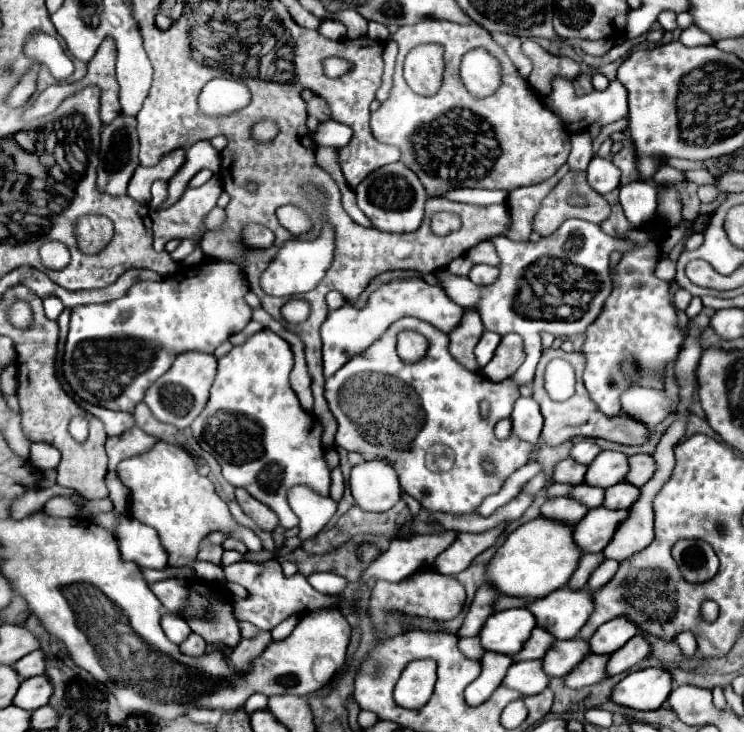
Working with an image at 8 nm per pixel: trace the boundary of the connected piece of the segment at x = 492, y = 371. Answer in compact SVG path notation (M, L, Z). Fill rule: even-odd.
M507 334L501 338L495 356L481 372L489 380L505 380L511 374L515 374L515 370L523 364L523 360L525 360L523 340L517 334Z

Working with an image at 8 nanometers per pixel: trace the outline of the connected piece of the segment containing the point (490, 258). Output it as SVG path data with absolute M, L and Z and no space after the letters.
M481 242L477 248L471 248L471 250L467 252L467 256L469 256L475 264L499 266L499 256L497 256L493 244L489 244L489 242Z

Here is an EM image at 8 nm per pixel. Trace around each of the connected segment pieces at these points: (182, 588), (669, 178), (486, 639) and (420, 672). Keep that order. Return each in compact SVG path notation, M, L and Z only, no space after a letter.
M185 580L155 582L155 584L151 584L151 590L161 600L161 604L171 612L179 612L189 598L189 590L187 590Z
M661 166L659 172L655 174L655 182L659 184L667 184L667 186L673 186L673 184L679 184L679 182L685 182L685 174L677 168L671 168L671 166Z
M511 608L489 616L479 638L485 650L513 656L523 648L533 628L535 616L527 608Z
M433 660L409 662L395 686L395 702L403 708L423 708L435 688L437 664Z

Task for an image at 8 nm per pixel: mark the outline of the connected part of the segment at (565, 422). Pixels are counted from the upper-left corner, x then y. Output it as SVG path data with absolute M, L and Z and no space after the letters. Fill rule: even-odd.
M543 350L543 356L539 360L539 366L537 366L537 372L535 372L535 380L533 380L533 400L539 404L541 408L541 414L545 418L545 424L543 424L543 432L541 432L541 438L545 442L545 446L559 446L575 436L587 436L587 438L603 438L603 440L611 440L611 442L619 442L619 444L629 444L629 446L635 446L635 444L643 444L647 440L647 428L635 420L631 420L629 416L617 416L617 418L607 418L605 414L601 414L597 410L597 406L591 402L585 386L583 386L583 378L581 378L581 372L583 372L583 366L585 366L585 358L583 354L579 352L563 352L563 350ZM551 358L563 358L567 362L571 362L571 366L575 368L575 376L577 376L577 392L565 400L565 402L553 402L545 390L541 388L541 374L547 366L547 362Z

